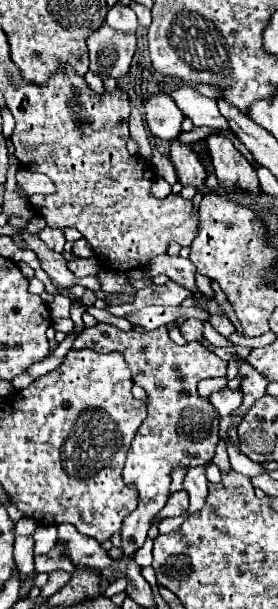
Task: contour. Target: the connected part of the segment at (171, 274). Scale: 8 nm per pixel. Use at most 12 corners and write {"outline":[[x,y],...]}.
{"outline":[[171,255],[153,257],[147,265],[151,275],[165,273],[169,279],[195,291],[195,269],[189,259]]}

